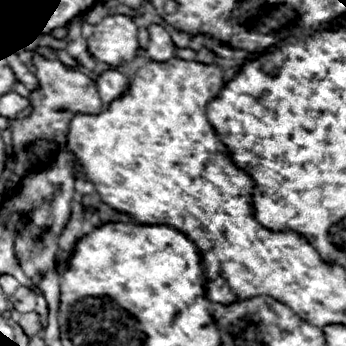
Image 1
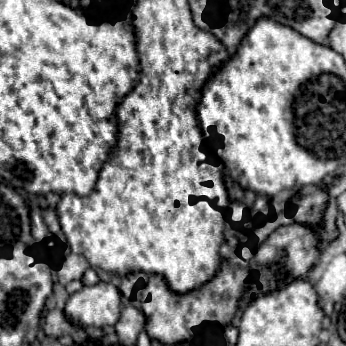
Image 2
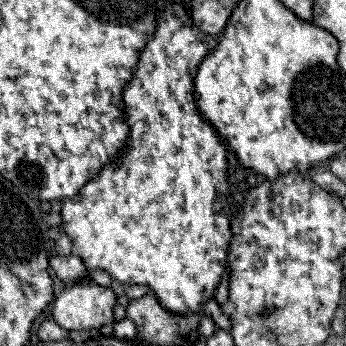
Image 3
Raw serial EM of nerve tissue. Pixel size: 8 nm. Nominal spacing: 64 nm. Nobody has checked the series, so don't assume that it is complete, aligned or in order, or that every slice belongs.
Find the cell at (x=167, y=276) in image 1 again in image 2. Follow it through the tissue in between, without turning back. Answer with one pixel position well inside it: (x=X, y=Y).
(x=285, y=114)

